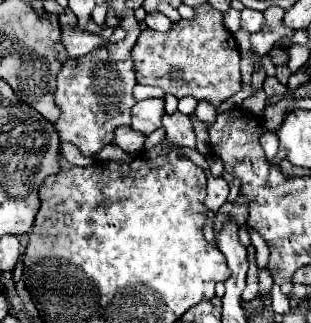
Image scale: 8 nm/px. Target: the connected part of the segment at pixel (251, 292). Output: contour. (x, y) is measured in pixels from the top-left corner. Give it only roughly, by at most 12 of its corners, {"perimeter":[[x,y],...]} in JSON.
{"perimeter":[[251,246],[251,272],[247,272],[247,286],[241,294],[243,302],[257,296],[255,248]]}

